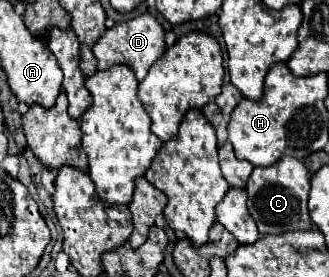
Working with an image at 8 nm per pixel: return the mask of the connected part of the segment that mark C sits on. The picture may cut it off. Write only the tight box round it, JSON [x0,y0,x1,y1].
[248,155,312,235]

